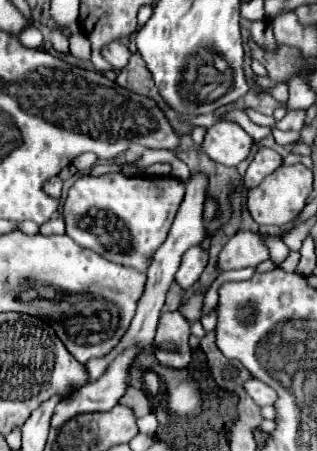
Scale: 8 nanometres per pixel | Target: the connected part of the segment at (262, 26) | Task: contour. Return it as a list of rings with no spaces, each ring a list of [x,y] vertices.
[[[242,18],[242,26],[250,30],[252,38],[258,40],[258,44],[270,46],[270,48],[276,46],[276,40],[274,40],[274,36],[272,36],[272,28],[268,28],[268,20],[266,20],[266,18],[264,18],[264,20],[258,20],[258,22],[248,22],[248,20]]]

